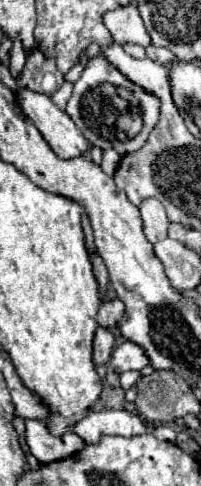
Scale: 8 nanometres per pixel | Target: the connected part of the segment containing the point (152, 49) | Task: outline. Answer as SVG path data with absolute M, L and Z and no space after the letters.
M149 45L145 51L147 51L147 57L149 57L149 59L153 59L155 63L169 65L171 61L175 61L175 55L173 55L169 49L165 49L165 47L155 47L155 45Z

